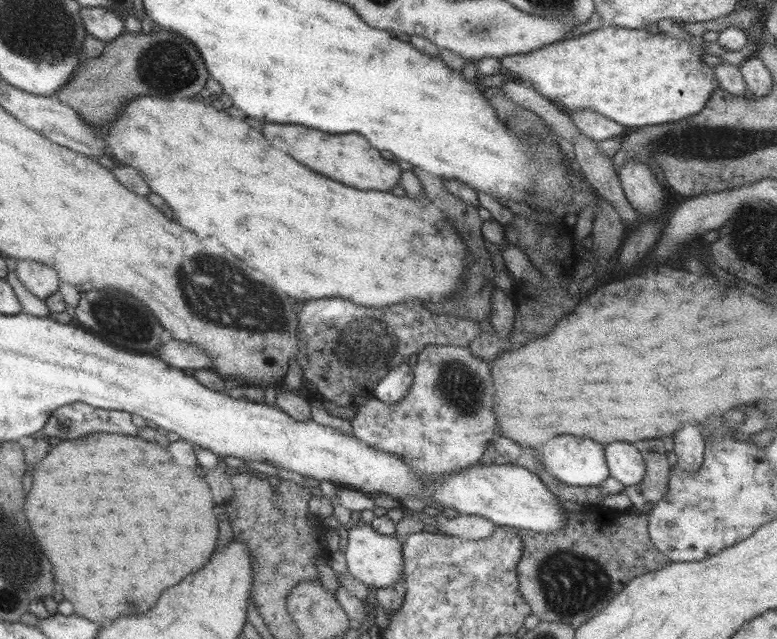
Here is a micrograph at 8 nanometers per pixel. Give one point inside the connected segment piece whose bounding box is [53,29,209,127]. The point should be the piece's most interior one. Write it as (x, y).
(165, 64)

